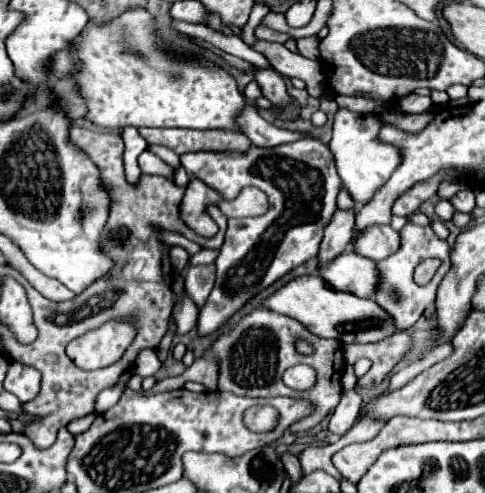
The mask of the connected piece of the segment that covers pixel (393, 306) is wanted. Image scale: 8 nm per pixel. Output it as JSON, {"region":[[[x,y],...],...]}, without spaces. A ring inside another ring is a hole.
{"region":[[[404,226],[400,230],[400,248],[390,258],[376,262],[378,278],[382,278],[382,284],[378,284],[378,288],[374,290],[372,300],[378,302],[378,306],[382,306],[382,310],[386,310],[386,314],[394,318],[394,326],[398,326],[398,332],[414,326],[416,320],[422,316],[424,308],[430,306],[436,296],[436,290],[426,290],[412,280],[412,272],[416,264],[420,264],[426,258],[440,258],[446,264],[448,250],[450,250],[448,242],[440,240],[430,226]],[[384,278],[386,278],[386,286],[384,286]]]}

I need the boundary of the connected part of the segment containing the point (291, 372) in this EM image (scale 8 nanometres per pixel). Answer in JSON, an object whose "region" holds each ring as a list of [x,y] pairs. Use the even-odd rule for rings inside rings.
{"region":[[[304,364],[292,366],[284,372],[284,384],[294,390],[308,390],[314,386],[314,370]]]}

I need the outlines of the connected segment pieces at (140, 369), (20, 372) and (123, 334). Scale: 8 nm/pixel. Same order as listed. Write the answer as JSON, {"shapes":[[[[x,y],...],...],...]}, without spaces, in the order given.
{"shapes":[[[[142,350],[142,354],[136,358],[136,364],[134,364],[134,372],[140,374],[142,378],[146,376],[154,376],[158,370],[160,370],[160,360],[156,356],[156,350]]],[[[14,362],[8,368],[6,380],[4,380],[4,390],[16,394],[20,402],[28,402],[40,390],[40,372],[32,366],[24,366],[24,364]]],[[[106,322],[86,332],[66,346],[68,358],[82,370],[96,370],[114,364],[134,338],[134,328],[126,322]]]]}

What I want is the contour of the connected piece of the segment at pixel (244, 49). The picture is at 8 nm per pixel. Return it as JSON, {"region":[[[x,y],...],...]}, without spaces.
{"region":[[[173,20],[172,27],[191,37],[203,39],[215,47],[237,56],[258,68],[269,68],[270,63],[265,56],[252,50],[240,37],[226,35],[203,24],[190,24],[184,21]]]}

